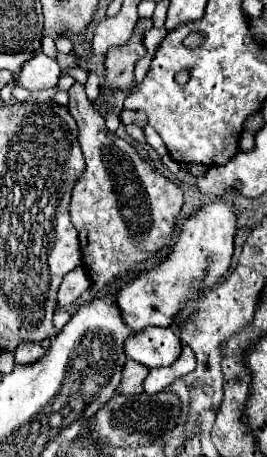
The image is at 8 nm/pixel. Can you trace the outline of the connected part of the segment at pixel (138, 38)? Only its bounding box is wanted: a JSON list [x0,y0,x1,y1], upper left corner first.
[102,17,152,95]

